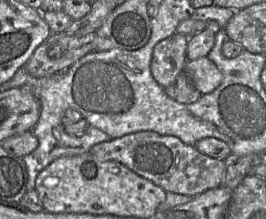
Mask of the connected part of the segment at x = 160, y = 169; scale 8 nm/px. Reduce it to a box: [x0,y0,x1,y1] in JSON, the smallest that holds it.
[89,131,224,198]

